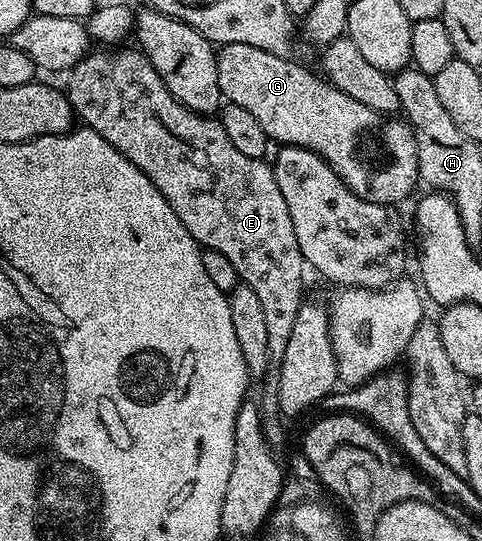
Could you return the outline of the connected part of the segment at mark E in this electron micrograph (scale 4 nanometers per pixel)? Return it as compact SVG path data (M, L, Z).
M98 48L98 51L95 49L93 52L87 53L85 58L81 58L75 66L70 67L65 75L65 78L67 77L66 86L64 85L64 93L66 99L70 101L70 107L74 109L75 115L81 121L82 118L86 121L83 123L89 129L95 130L100 136L104 136L104 140L108 140L108 144L112 144L112 148L116 148L116 152L120 152L128 160L132 160L132 164L136 164L136 168L140 168L140 172L144 172L144 176L148 176L148 180L152 180L152 184L156 184L160 196L164 196L164 200L168 200L168 204L174 209L176 216L180 216L180 224L184 224L184 228L188 228L188 232L198 241L199 246L207 250L221 252L232 263L232 268L236 268L239 279L245 286L252 288L252 292L256 292L256 296L260 296L265 325L268 327L270 360L274 364L281 363L284 348L288 348L288 339L292 337L292 328L296 324L296 312L300 312L304 301L302 277L308 274L308 267L302 259L300 244L296 244L296 232L292 232L292 216L288 216L288 204L284 204L284 195L281 194L280 187L276 184L273 165L269 161L244 156L244 152L239 152L232 144L232 140L228 140L228 132L224 132L221 121L217 117L197 114L188 108L184 108L184 104L180 104L180 100L176 100L176 96L172 96L172 92L168 92L164 80L160 80L156 68L152 68L152 64L146 59L146 55L142 53L141 49L118 49L122 48Z

